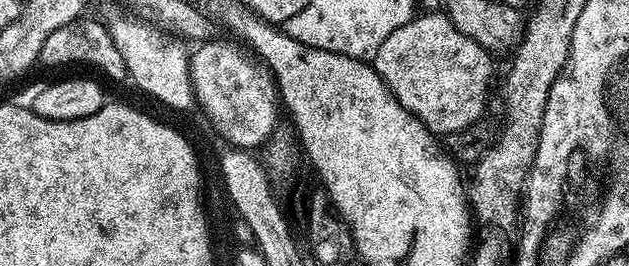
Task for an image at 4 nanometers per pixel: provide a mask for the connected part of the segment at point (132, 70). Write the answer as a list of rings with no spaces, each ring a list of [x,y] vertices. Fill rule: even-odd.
[[[138,20],[110,23],[113,44],[125,60],[127,78],[135,81],[145,93],[175,110],[187,110],[196,105],[195,90],[191,87],[189,54],[178,46],[180,43],[164,31]]]

